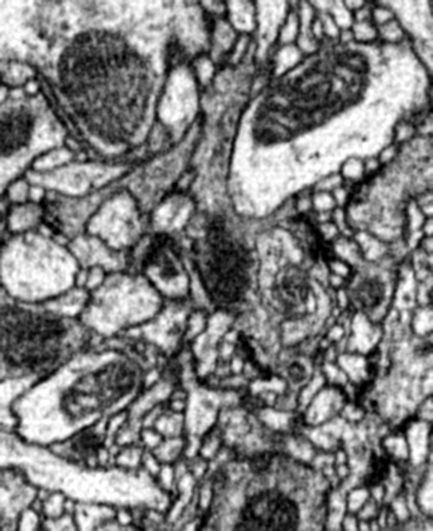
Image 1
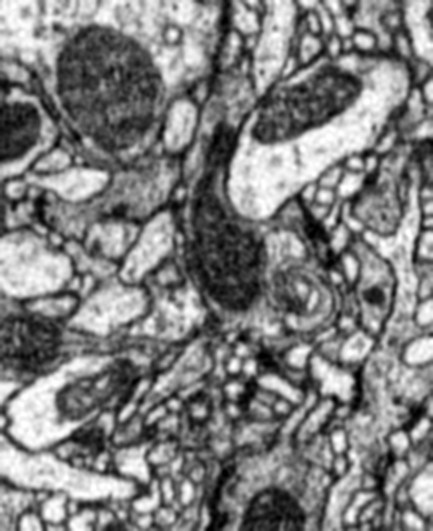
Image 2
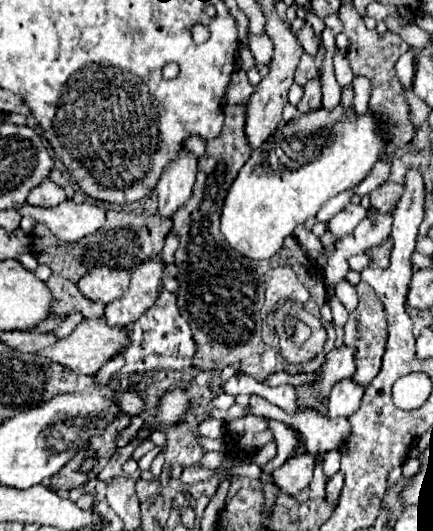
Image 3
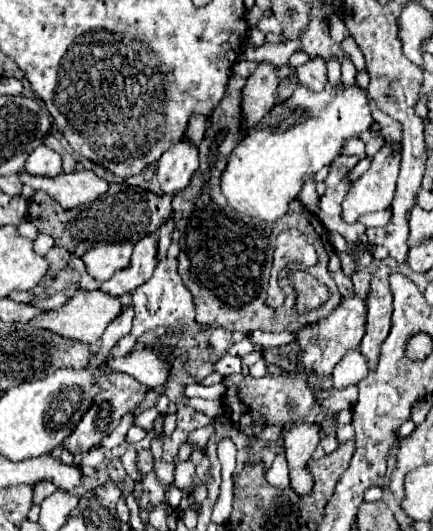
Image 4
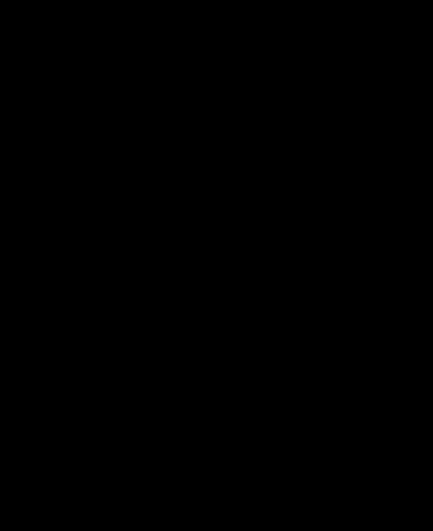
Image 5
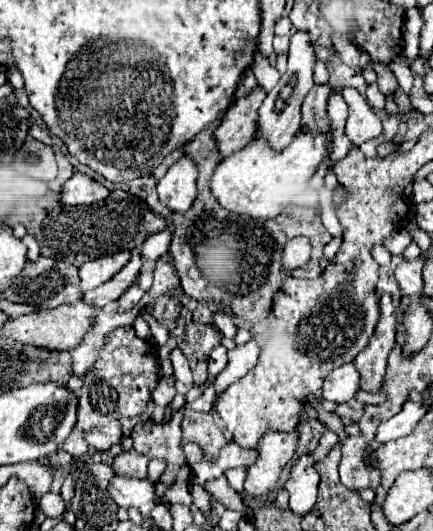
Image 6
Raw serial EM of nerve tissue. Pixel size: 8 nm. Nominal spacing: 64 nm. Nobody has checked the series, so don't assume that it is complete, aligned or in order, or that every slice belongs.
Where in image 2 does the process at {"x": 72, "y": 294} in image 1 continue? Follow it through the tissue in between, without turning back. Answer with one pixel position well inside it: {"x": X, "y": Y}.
{"x": 55, "y": 308}

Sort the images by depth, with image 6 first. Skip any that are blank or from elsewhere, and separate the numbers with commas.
6, 4, 3, 2, 1

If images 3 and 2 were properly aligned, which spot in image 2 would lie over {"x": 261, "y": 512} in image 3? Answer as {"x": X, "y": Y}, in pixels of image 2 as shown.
{"x": 271, "y": 474}

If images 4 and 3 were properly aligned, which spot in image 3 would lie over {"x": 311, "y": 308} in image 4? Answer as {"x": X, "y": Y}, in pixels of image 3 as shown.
{"x": 304, "y": 347}

